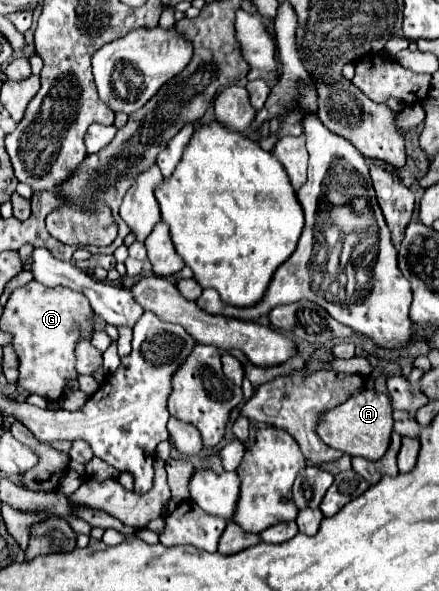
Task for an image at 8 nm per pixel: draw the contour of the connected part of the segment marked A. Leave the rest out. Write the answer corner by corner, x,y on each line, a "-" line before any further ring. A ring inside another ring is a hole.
362,389
360,393
352,395
346,403
342,403
330,411
324,411
320,415
316,433
332,449
338,449
352,457
364,457
368,461
378,461
388,449
392,425
394,425
394,421
392,421
390,397
384,393

